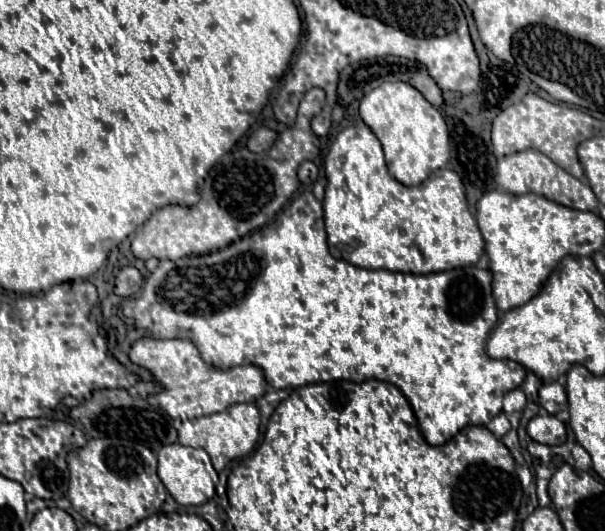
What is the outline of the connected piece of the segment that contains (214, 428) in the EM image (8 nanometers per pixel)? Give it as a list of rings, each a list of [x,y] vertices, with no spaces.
[[[239,403],[231,405],[229,409],[221,413],[213,413],[207,417],[183,421],[179,427],[179,443],[189,445],[189,447],[201,447],[209,453],[211,463],[215,471],[221,471],[231,459],[247,455],[255,443],[258,443],[260,436],[260,415],[255,405],[251,403]]]

